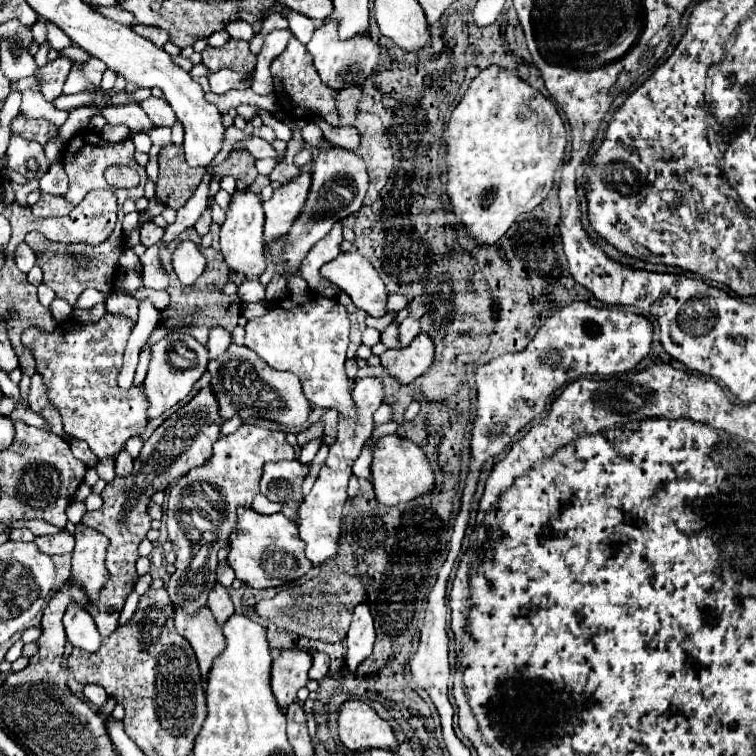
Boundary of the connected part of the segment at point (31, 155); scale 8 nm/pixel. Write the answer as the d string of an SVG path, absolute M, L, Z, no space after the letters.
M11 137L7 147L7 167L25 175L27 179L39 179L49 169L49 161L45 159L43 147L37 141Z

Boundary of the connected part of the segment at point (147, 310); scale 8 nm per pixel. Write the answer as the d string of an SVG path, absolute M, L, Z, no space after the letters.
M143 299L139 303L137 323L131 331L131 337L129 337L129 343L125 349L125 363L123 363L123 369L117 379L119 387L127 389L133 385L133 375L135 375L137 361L139 361L139 349L149 341L153 329L159 325L159 321L161 321L161 311L157 311L149 299Z

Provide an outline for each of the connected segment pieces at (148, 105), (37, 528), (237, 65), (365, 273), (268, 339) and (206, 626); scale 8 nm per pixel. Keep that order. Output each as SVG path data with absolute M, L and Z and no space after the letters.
M149 97L147 101L141 101L141 107L149 115L153 125L173 125L177 121L171 105L165 99Z
M16 521L10 525L10 528L27 527L33 531L33 535L47 535L47 533L59 533L61 529L57 529L55 525L49 525L45 521Z
M229 39L229 43L225 43L219 49L207 47L201 55L203 55L203 63L213 71L227 67L239 73L249 73L257 61L257 57L249 51L247 41L235 41L235 39Z
M341 253L321 267L321 275L343 289L351 301L371 317L387 313L387 289L377 269L359 253Z
M291 295L281 305L273 305L265 317L247 321L245 347L255 351L269 367L293 371L311 405L333 407L343 417L353 417L353 397L345 373L345 351L349 345L349 319L337 299L323 295Z
M175 607L173 617L177 633L191 643L199 661L201 675L205 679L211 669L211 661L225 649L225 637L221 633L221 627L215 623L209 609L199 609L199 613L189 617L189 613L181 613L181 609Z

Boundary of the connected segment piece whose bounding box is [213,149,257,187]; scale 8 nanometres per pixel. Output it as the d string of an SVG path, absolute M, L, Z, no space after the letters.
M233 149L229 157L225 159L225 167L215 167L215 177L233 175L241 187L249 187L257 179L257 167L255 167L255 157L247 149Z

